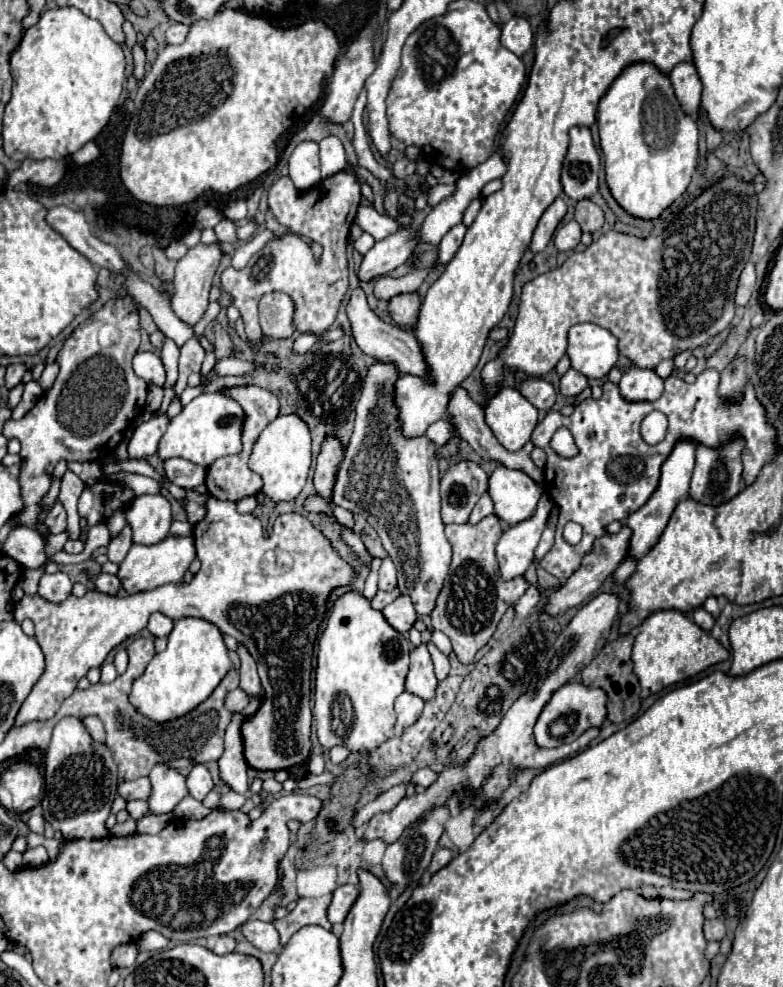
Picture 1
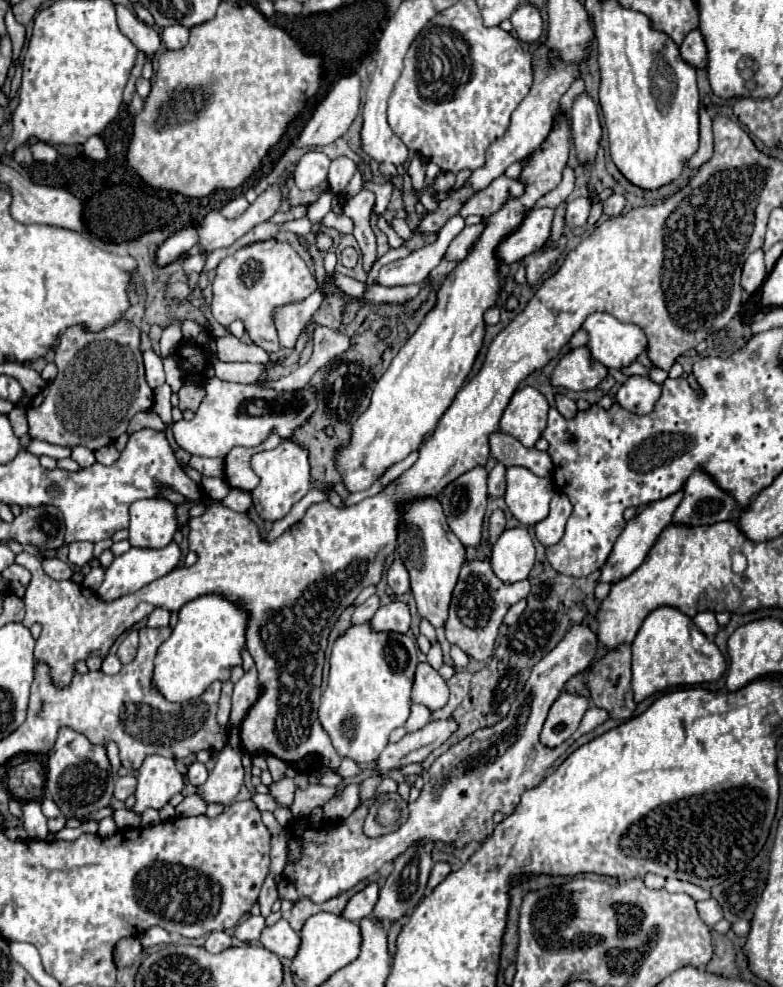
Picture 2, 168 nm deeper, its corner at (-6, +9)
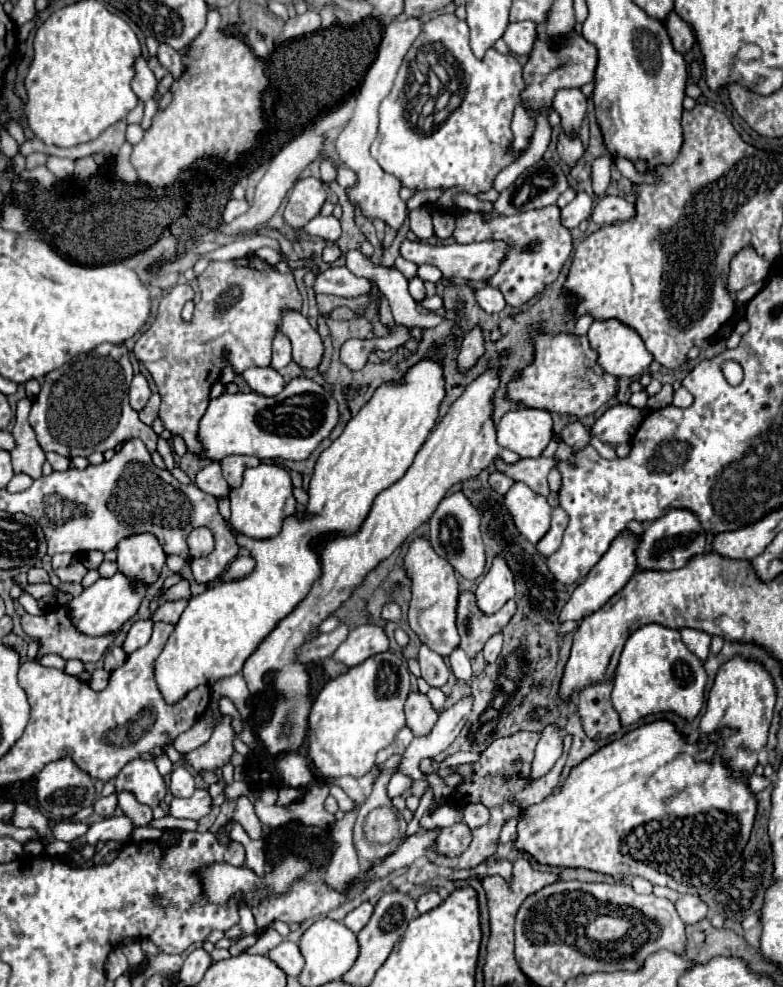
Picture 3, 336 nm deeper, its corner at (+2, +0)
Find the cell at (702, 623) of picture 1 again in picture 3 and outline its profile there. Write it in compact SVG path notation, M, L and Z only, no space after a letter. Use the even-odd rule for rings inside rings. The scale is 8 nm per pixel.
M682 629L682 641L686 643L686 647L700 659L706 661L708 653L710 653L710 635L704 631L696 631L696 629Z

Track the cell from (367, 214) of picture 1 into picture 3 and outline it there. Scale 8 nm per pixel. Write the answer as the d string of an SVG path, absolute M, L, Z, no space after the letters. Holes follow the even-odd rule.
M404 241L400 247L400 255L408 261L412 261L414 265L436 265L440 267L443 276L449 280L453 277L462 277L468 281L486 281L488 277L492 277L498 271L500 261L504 259L506 253L506 245L502 241L488 241L488 243L470 243L470 245L428 245L428 243L412 243L412 241Z

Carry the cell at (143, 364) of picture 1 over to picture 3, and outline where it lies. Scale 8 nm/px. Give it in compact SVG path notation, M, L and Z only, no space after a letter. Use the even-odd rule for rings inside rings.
M138 373L134 375L132 383L130 383L130 407L134 407L134 411L142 411L144 405L148 403L150 399L150 387L148 387L148 381Z

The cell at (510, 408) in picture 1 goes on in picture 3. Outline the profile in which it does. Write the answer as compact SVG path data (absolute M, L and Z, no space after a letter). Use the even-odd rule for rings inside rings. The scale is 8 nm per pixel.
M516 409L498 425L498 445L520 457L540 457L554 435L552 417L542 409Z

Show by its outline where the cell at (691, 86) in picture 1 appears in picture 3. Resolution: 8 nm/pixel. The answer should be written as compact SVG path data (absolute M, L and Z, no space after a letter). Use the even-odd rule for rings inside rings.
M670 11L670 13L666 15L666 19L664 19L664 25L666 25L666 29L668 29L668 35L670 35L672 45L674 45L676 51L686 53L686 51L692 49L692 45L694 45L692 27L690 27L684 19L680 19L678 13L672 13L672 11Z

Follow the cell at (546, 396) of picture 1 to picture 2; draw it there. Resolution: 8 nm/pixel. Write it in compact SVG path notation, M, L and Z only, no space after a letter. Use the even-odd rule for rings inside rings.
M556 394L554 400L556 400L556 408L558 408L558 412L560 412L564 418L572 418L572 416L576 414L576 404L574 404L574 400L570 400L568 396L564 396L564 394Z

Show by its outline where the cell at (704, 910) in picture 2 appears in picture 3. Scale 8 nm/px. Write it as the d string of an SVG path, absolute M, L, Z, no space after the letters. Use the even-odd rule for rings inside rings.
M680 895L676 901L676 911L686 925L698 923L708 915L708 907L698 895Z

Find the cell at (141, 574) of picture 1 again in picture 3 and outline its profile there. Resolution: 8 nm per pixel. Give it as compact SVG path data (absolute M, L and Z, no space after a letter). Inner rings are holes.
M116 573L110 579L98 579L92 587L84 589L78 597L74 597L66 607L70 611L70 621L74 623L74 627L78 627L78 631L90 637L100 637L118 631L130 617L134 617L144 593L146 587L134 589L122 573Z

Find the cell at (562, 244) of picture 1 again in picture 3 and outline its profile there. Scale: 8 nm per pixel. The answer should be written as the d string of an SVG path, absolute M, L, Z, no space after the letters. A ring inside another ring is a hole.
M578 193L576 199L562 209L562 225L574 229L578 227L580 221L590 217L590 211L592 211L592 197L588 193Z

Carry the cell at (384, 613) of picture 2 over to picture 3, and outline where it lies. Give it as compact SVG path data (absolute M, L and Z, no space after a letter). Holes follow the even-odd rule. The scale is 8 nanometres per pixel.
M360 625L350 631L348 639L334 651L332 659L344 667L354 667L384 651L388 651L388 637L384 629L376 625Z

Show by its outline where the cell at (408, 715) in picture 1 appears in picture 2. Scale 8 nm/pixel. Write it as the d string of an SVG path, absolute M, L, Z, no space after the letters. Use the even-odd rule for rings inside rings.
M412 702L412 704L410 704L410 716L408 716L406 724L400 726L400 728L396 728L396 730L390 734L390 742L398 742L398 740L404 738L406 734L410 734L410 732L414 732L414 730L420 730L422 726L428 724L428 720L430 720L430 710L426 710L426 706L422 706L422 704Z

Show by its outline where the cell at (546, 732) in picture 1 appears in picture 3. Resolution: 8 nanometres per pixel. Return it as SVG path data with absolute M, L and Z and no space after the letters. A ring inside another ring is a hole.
M548 725L536 745L536 755L530 767L530 779L540 779L554 767L554 763L562 755L562 737L558 735L556 725Z

